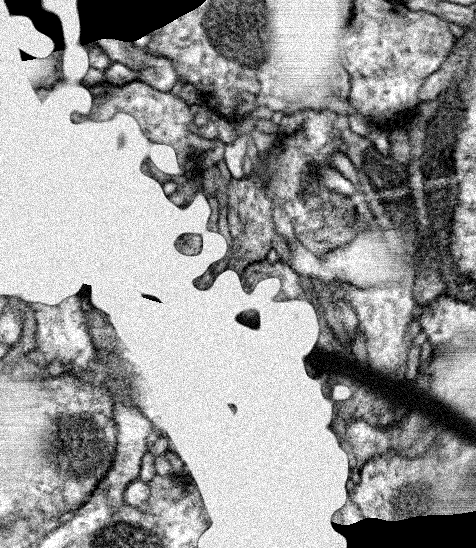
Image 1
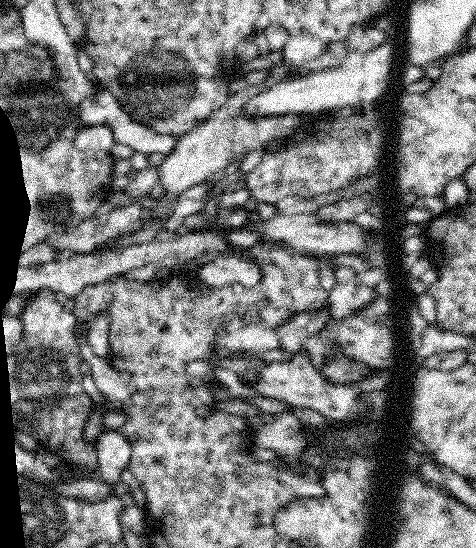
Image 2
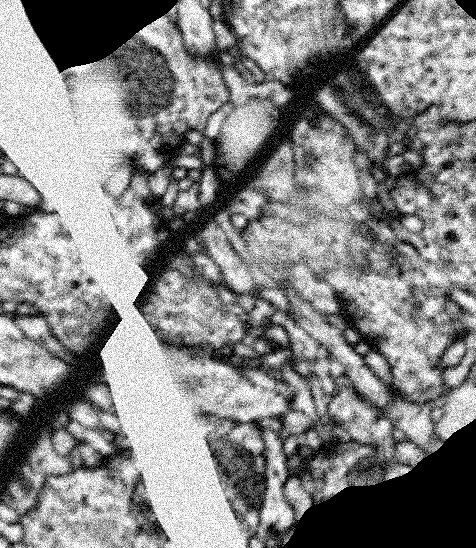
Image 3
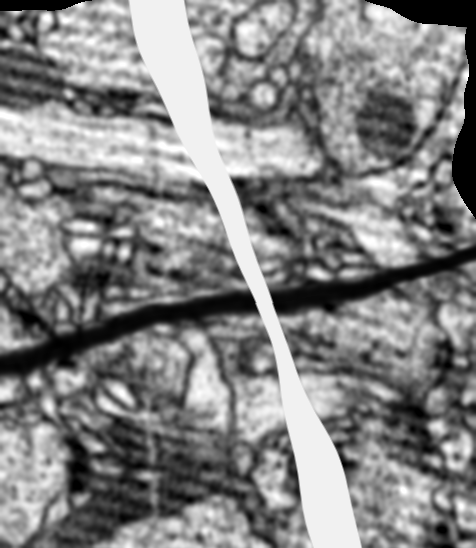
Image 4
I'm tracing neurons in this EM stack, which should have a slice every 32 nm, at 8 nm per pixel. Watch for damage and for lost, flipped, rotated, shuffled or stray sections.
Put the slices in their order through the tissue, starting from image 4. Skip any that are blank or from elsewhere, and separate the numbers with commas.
4, 1, 2, 3

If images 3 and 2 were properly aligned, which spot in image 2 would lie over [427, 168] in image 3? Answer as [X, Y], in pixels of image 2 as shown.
[246, 457]

